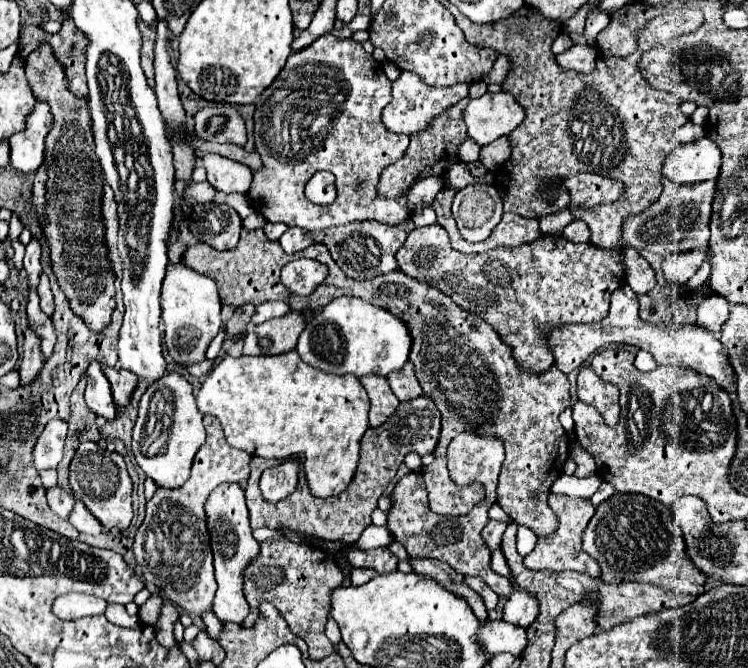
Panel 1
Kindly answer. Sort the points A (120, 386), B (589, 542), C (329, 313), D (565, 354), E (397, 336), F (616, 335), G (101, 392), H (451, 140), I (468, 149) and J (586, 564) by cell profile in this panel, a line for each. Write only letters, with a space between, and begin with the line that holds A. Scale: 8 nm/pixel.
A
B
C E
D F
G
H
I
J

